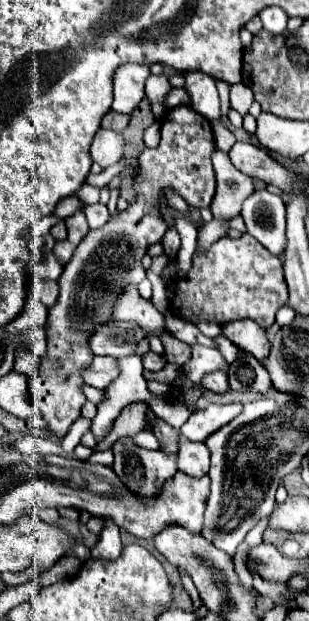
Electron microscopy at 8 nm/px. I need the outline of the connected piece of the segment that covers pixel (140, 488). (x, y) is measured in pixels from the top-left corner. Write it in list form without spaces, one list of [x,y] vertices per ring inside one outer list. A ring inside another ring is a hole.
[[[122,437],[112,445],[112,453],[114,453],[114,465],[112,469],[120,475],[122,483],[132,489],[138,495],[150,495],[160,491],[164,479],[170,479],[170,475],[174,475],[176,469],[176,455],[168,455],[166,451],[158,449],[158,451],[150,451],[150,449],[142,449],[138,447],[132,437]]]

